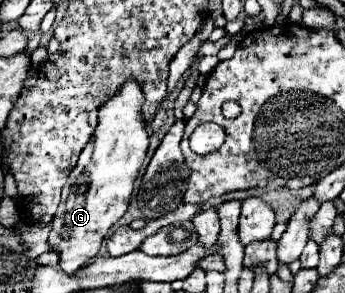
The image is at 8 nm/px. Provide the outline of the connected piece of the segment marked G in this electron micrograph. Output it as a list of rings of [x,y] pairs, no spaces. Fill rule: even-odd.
[[[129,78],[117,92],[99,108],[99,124],[95,134],[81,150],[81,156],[67,176],[57,214],[51,222],[49,242],[61,256],[63,272],[77,272],[97,256],[109,228],[125,214],[137,172],[145,160],[149,134],[143,118],[145,94],[135,78]]]

